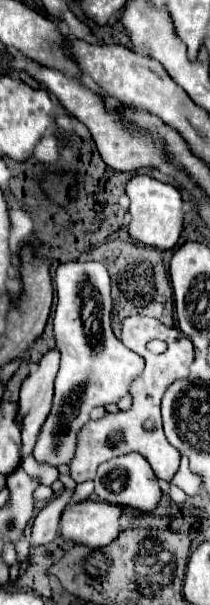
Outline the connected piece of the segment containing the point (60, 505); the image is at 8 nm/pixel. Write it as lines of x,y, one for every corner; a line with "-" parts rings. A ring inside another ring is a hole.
64,490
56,500
52,500
50,504
46,504
34,524
32,524
32,530
30,530
30,544
32,546
44,546
44,544
50,544
56,536
58,536
58,522
60,522
60,514
62,510
66,508
66,504
72,502
72,490

